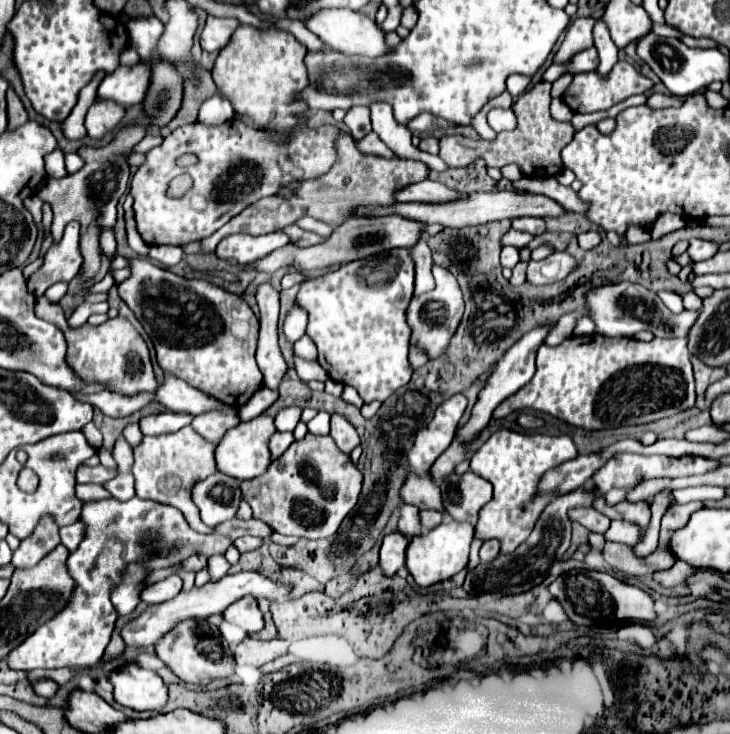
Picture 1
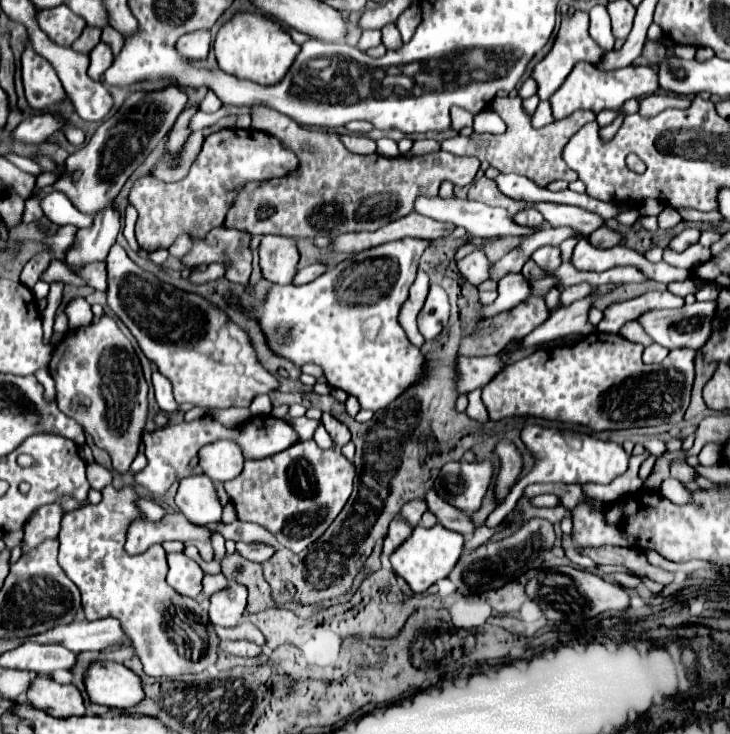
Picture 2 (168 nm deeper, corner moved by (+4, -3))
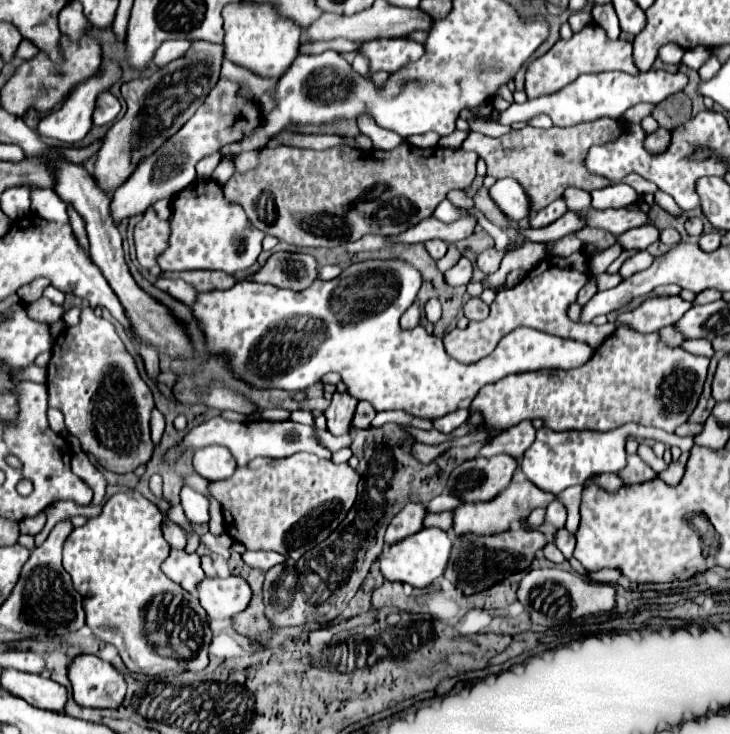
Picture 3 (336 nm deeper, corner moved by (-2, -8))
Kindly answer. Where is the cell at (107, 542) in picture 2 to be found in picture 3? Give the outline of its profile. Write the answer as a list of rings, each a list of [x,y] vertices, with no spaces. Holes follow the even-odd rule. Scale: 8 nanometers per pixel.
[[[128,489],[112,495],[104,503],[102,513],[88,519],[86,525],[76,527],[64,543],[64,569],[70,573],[74,589],[84,595],[82,603],[86,611],[86,625],[96,637],[112,643],[118,649],[124,665],[130,671],[142,675],[162,675],[176,669],[176,665],[186,671],[202,671],[210,661],[208,649],[212,643],[212,631],[206,611],[194,595],[184,591],[180,585],[174,585],[162,573],[162,563],[170,553],[170,545],[162,537],[160,529],[162,519],[164,515],[152,501],[148,501],[142,493]]]

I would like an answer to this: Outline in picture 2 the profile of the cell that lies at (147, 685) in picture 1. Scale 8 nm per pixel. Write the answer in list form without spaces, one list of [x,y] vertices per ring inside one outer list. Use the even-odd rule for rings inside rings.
[[[90,662],[84,686],[90,702],[108,708],[132,708],[142,700],[140,678],[118,662]]]

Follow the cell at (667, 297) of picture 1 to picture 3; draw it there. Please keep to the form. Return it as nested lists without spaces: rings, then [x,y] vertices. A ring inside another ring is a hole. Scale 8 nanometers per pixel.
[[[652,295],[640,307],[620,313],[616,319],[616,327],[626,325],[638,333],[654,333],[660,327],[676,323],[676,319],[680,319],[690,307],[692,303],[684,301],[682,297]]]

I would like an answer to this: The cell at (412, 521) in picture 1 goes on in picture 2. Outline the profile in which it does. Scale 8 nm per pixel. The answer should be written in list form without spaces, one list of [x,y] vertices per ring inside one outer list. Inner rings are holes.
[[[416,498],[416,500],[412,500],[410,504],[406,504],[406,506],[402,508],[400,516],[414,528],[414,526],[418,526],[418,522],[420,522],[420,518],[422,518],[422,514],[424,514],[426,510],[428,510],[428,506],[426,506],[424,498]]]

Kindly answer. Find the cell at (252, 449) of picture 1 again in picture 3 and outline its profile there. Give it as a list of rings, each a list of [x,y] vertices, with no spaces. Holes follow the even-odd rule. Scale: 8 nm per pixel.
[[[204,447],[194,453],[194,469],[210,481],[230,479],[236,471],[236,459],[226,447]]]

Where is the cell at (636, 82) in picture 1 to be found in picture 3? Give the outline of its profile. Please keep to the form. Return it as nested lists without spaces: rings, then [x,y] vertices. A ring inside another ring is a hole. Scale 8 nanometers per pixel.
[[[644,71],[640,75],[628,75],[628,73],[588,73],[588,75],[580,75],[574,83],[570,83],[568,87],[564,87],[558,93],[546,95],[546,97],[538,97],[538,99],[530,99],[524,105],[510,105],[506,111],[500,111],[498,117],[478,117],[470,111],[462,111],[460,117],[466,121],[472,119],[488,119],[488,121],[496,121],[500,125],[512,125],[512,123],[520,123],[520,121],[528,121],[534,115],[546,113],[550,115],[550,119],[554,121],[554,125],[558,127],[570,127],[576,123],[584,123],[584,121],[594,121],[600,117],[610,117],[610,119],[620,119],[624,115],[626,109],[630,109],[636,103],[660,103],[666,97],[674,95],[676,91],[682,91],[684,85],[688,83],[688,77],[682,73],[668,73],[668,71]]]

